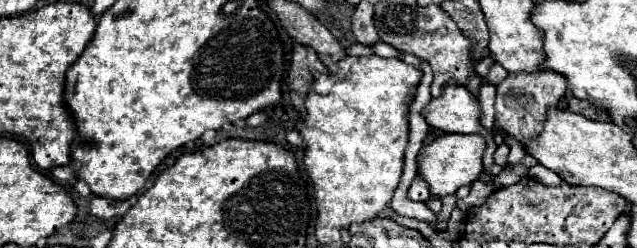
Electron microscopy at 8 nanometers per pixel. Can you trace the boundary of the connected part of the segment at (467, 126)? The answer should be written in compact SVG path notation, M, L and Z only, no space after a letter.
M448 82L442 96L432 98L422 114L432 128L442 132L481 134L488 146L483 156L483 166L487 170L494 164L493 154L497 149L494 134L482 126L482 108L478 96L474 96L466 86Z

